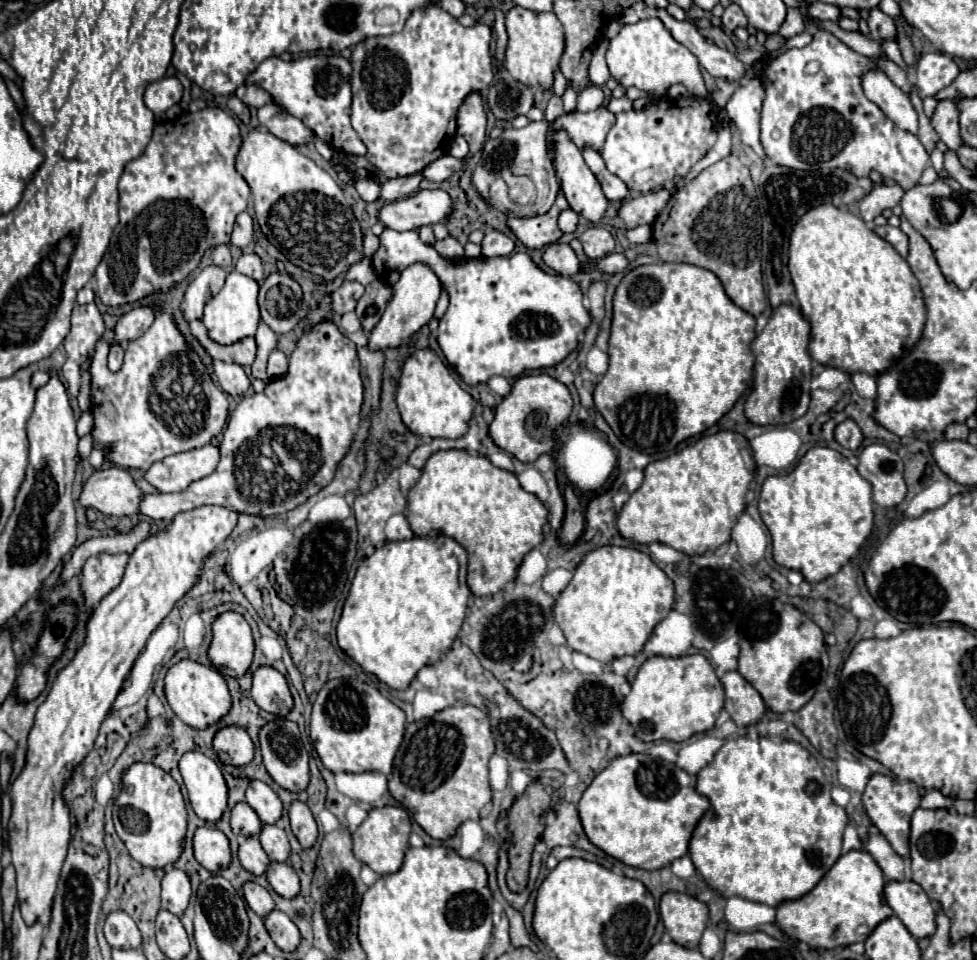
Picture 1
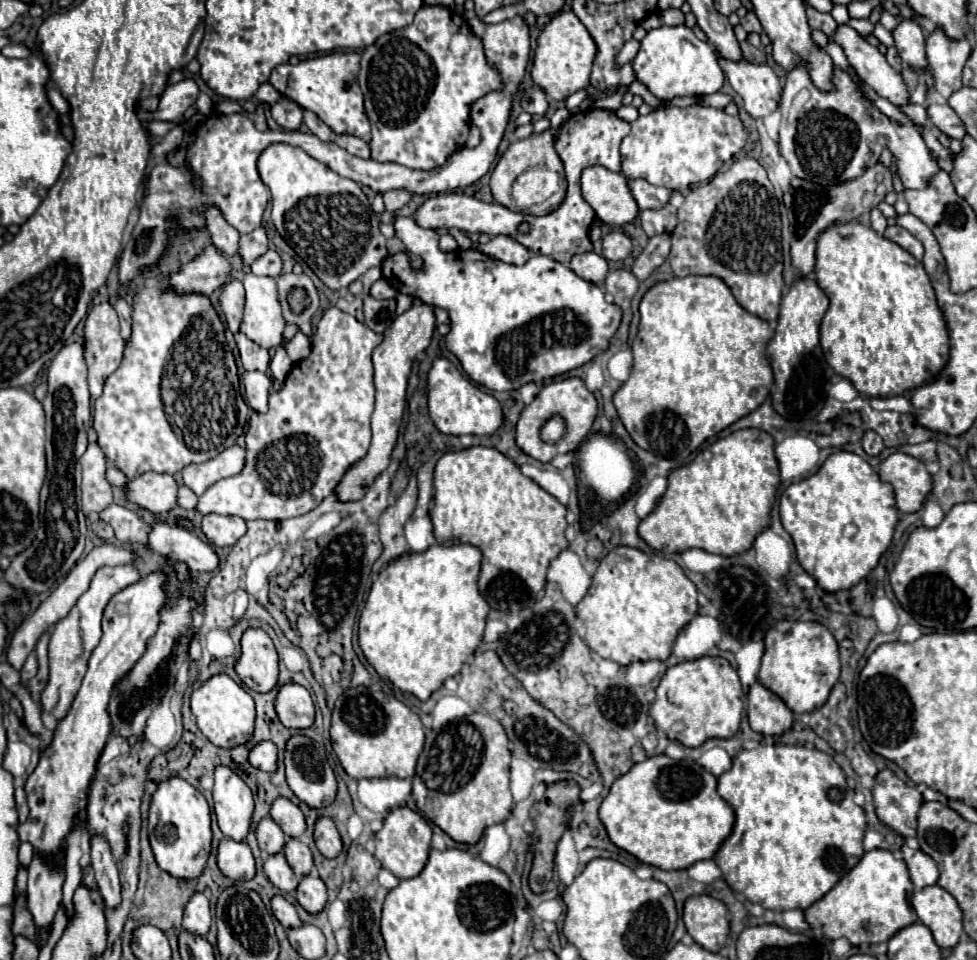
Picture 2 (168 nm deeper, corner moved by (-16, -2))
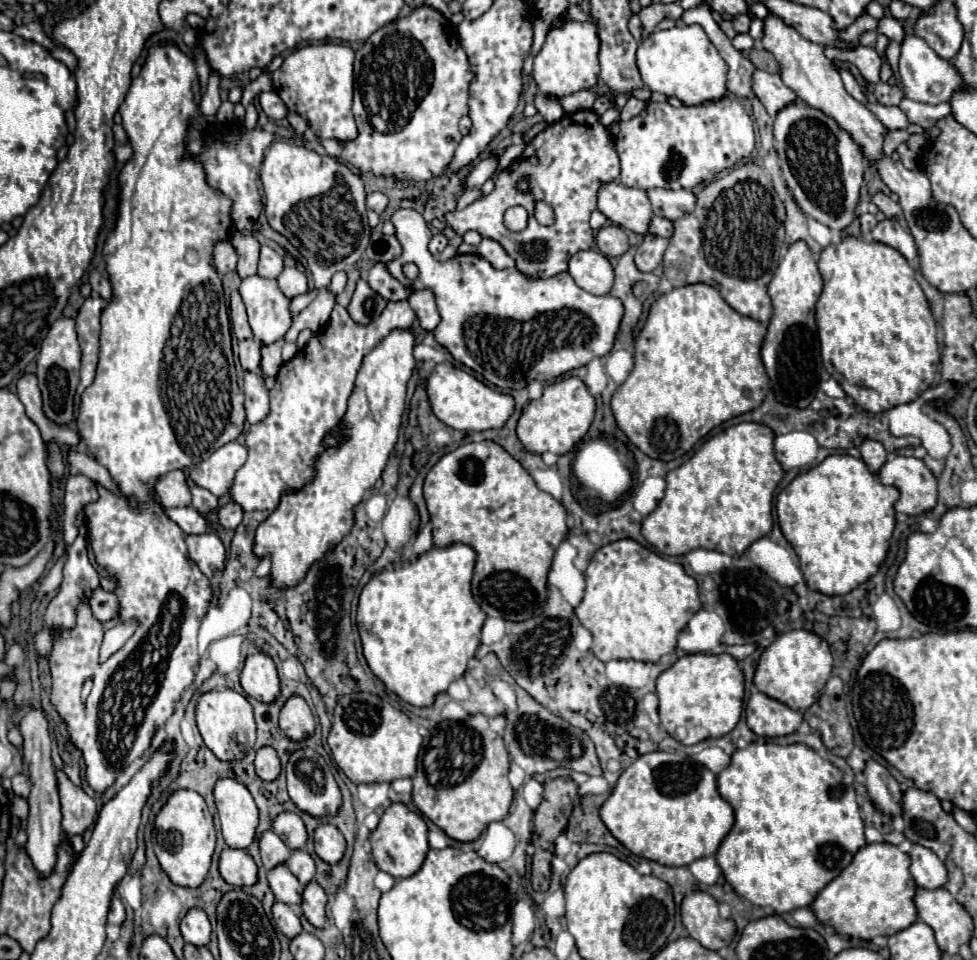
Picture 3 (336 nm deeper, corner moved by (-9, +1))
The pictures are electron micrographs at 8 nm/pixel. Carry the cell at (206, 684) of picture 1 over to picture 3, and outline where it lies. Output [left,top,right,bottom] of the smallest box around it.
[195,688,255,760]

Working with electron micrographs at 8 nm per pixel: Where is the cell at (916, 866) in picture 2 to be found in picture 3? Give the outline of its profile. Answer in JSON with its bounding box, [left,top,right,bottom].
[909,844,947,890]

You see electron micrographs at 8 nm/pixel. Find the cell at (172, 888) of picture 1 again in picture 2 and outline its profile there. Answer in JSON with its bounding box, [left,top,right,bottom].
[184,893,212,937]

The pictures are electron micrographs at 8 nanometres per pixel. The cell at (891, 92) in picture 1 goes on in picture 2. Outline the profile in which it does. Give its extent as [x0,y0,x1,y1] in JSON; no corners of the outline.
[832,25,908,105]

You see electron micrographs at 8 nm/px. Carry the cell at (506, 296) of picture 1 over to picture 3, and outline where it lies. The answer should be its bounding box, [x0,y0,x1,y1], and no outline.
[387,210,623,388]

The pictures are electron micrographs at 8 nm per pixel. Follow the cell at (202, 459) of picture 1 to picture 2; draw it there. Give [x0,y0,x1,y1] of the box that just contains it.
[182,445,246,495]

